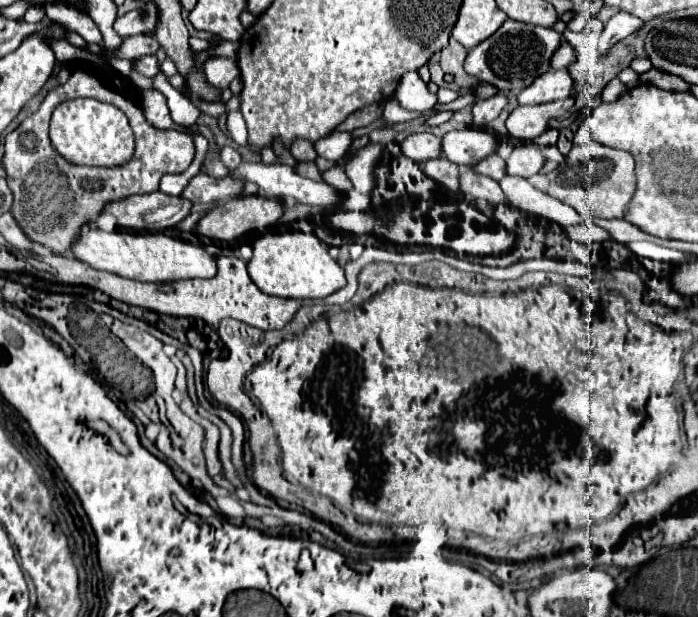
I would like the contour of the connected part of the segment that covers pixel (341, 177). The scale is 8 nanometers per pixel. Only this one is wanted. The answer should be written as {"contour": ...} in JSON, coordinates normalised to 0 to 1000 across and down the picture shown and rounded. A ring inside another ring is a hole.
{"contour":[[[481,267],[481,271],[470,274],[470,277],[464,277],[464,280],[461,280],[461,290],[464,290],[470,300],[481,303],[484,310],[493,310],[493,313],[504,310],[504,297],[501,297],[501,290],[496,287],[493,271],[484,271],[484,267]]]}

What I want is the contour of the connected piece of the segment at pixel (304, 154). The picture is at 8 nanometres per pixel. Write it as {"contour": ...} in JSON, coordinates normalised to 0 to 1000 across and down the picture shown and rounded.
{"contour":[[[430,225],[430,229],[421,229],[418,232],[418,241],[415,241],[418,254],[427,258],[427,261],[450,261],[453,258],[453,245],[450,245],[450,235],[438,225]]]}

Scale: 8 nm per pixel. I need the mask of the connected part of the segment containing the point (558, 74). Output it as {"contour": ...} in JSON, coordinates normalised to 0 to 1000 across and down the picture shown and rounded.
{"contour":[[[788,112],[779,122],[774,122],[768,135],[745,147],[739,157],[745,170],[774,170],[774,167],[788,167],[797,160],[817,157],[817,144],[819,144],[817,118],[811,112],[802,115]]]}

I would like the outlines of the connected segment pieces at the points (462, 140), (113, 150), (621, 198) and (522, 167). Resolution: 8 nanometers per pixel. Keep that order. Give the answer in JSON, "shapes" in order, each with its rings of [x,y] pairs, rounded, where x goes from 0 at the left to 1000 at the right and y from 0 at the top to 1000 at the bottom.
{"shapes":[[[[656,209],[633,222],[633,248],[659,271],[676,271],[713,245],[713,225],[693,209]]],[[[103,160],[86,167],[72,193],[74,238],[106,267],[129,271],[175,271],[192,251],[192,219],[181,186],[140,160]]],[[[860,232],[822,235],[811,258],[788,280],[782,280],[785,306],[782,313],[834,345],[840,355],[888,355],[900,342],[905,313],[911,310],[908,254],[897,245],[874,241]]],[[[745,238],[745,241],[736,241],[728,258],[725,258],[725,280],[728,284],[739,284],[739,287],[762,287],[768,284],[777,267],[779,267],[779,251],[777,251],[777,238]]]]}

